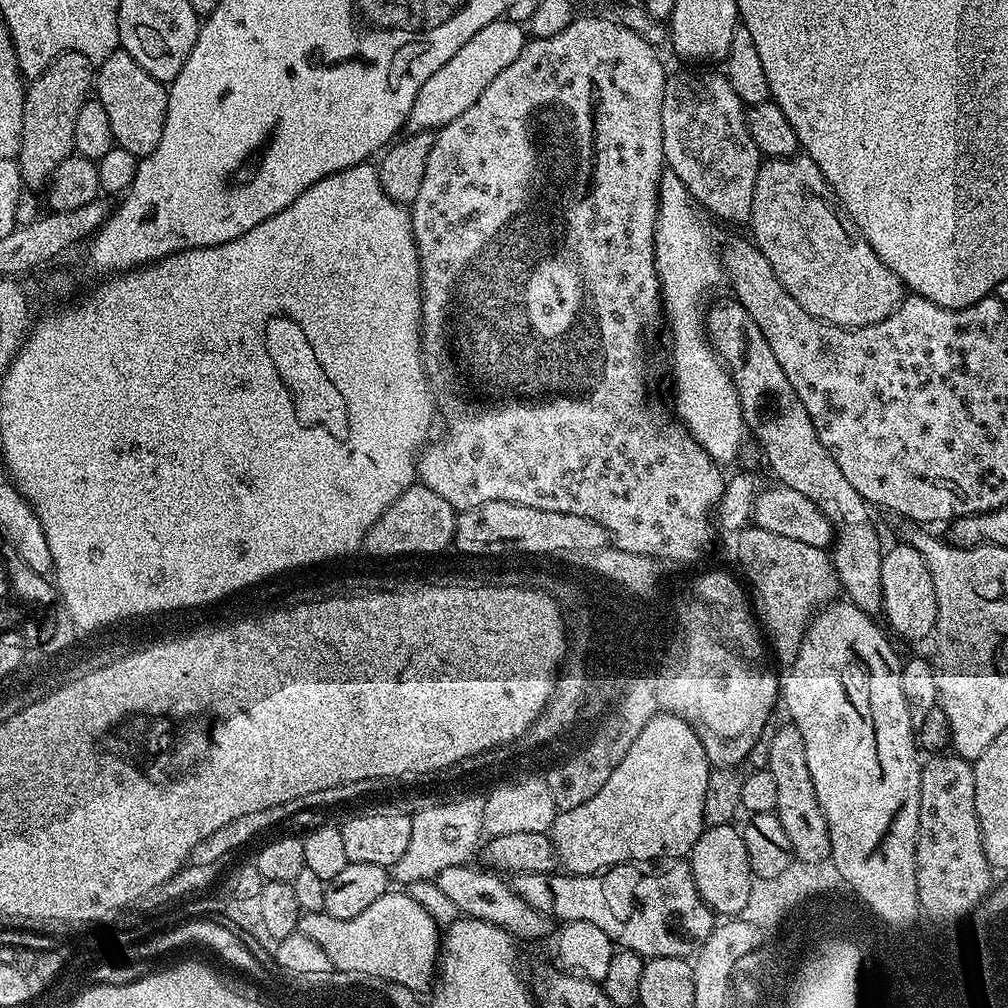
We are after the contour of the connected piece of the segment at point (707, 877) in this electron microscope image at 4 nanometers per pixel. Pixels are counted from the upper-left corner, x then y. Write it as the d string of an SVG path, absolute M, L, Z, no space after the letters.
M732 824L713 828L705 827L690 853L692 877L698 886L698 894L720 918L736 918L750 902L750 886L753 882L750 858L746 854L743 831Z

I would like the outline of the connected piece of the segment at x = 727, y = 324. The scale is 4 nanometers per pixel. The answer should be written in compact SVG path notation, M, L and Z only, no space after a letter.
M727 299L714 305L709 312L707 309L703 317L704 335L734 382L740 406L744 409L747 431L760 443L769 470L780 479L777 481L783 487L798 490L798 494L810 498L810 502L814 502L814 506L818 506L818 510L822 510L832 523L834 543L830 555L843 595L862 611L879 613L884 607L884 552L880 548L880 536L868 517L870 505L858 490L854 490L854 486L850 486L838 462L830 458L830 450L822 446L814 422L810 422L810 414L806 414L806 406L802 406L802 398L794 394L794 386L790 386L790 378L786 378L782 366L778 366L778 358L774 358L770 342L766 342L762 330L758 330L758 322L746 314L737 300Z

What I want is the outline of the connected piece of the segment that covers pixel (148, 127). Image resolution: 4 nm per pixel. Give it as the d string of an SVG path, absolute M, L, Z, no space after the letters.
M117 50L95 69L94 96L110 118L115 147L130 150L130 154L138 158L149 156L162 138L162 126L166 122L168 109L168 88L146 74L146 70L142 70L130 54Z

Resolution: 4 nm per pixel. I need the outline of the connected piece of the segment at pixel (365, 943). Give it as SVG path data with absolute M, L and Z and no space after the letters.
M390 890L382 894L378 902L373 902L355 918L330 918L325 912L305 912L298 930L326 950L337 973L357 972L366 978L398 982L417 994L423 993L423 988L433 983L438 972L442 932L436 929L435 918L404 892L407 891Z

